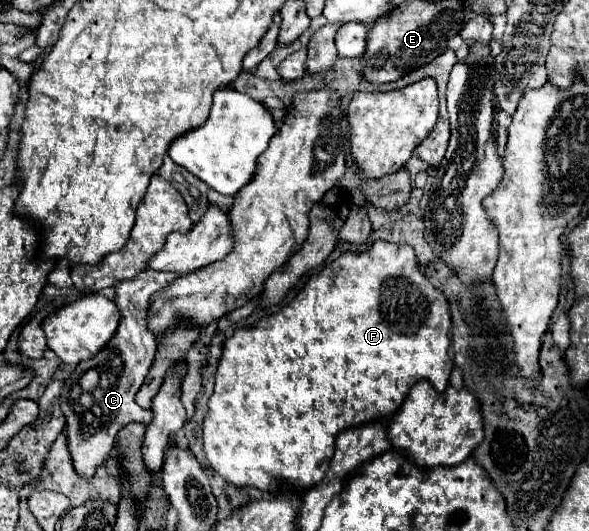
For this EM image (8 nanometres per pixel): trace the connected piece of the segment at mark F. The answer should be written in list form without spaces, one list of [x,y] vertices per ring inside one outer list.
[[[375,241],[373,247],[361,255],[357,253],[343,253],[339,259],[331,265],[313,275],[305,289],[289,303],[277,312],[261,319],[255,326],[249,328],[237,328],[231,339],[225,341],[223,357],[217,367],[215,375],[215,391],[209,399],[209,413],[203,423],[203,441],[205,441],[205,453],[209,459],[209,465],[231,485],[235,487],[253,487],[259,491],[277,493],[283,489],[283,485],[293,487],[295,491],[305,491],[305,487],[317,485],[329,467],[329,461],[335,453],[335,437],[357,425],[365,425],[371,421],[385,421],[389,419],[405,401],[409,389],[421,381],[427,379],[437,393],[443,393],[449,385],[451,369],[455,367],[453,359],[449,357],[449,327],[451,327],[451,315],[449,315],[449,301],[441,291],[437,291],[429,279],[419,271],[415,251],[409,245],[395,245],[389,241]]]

